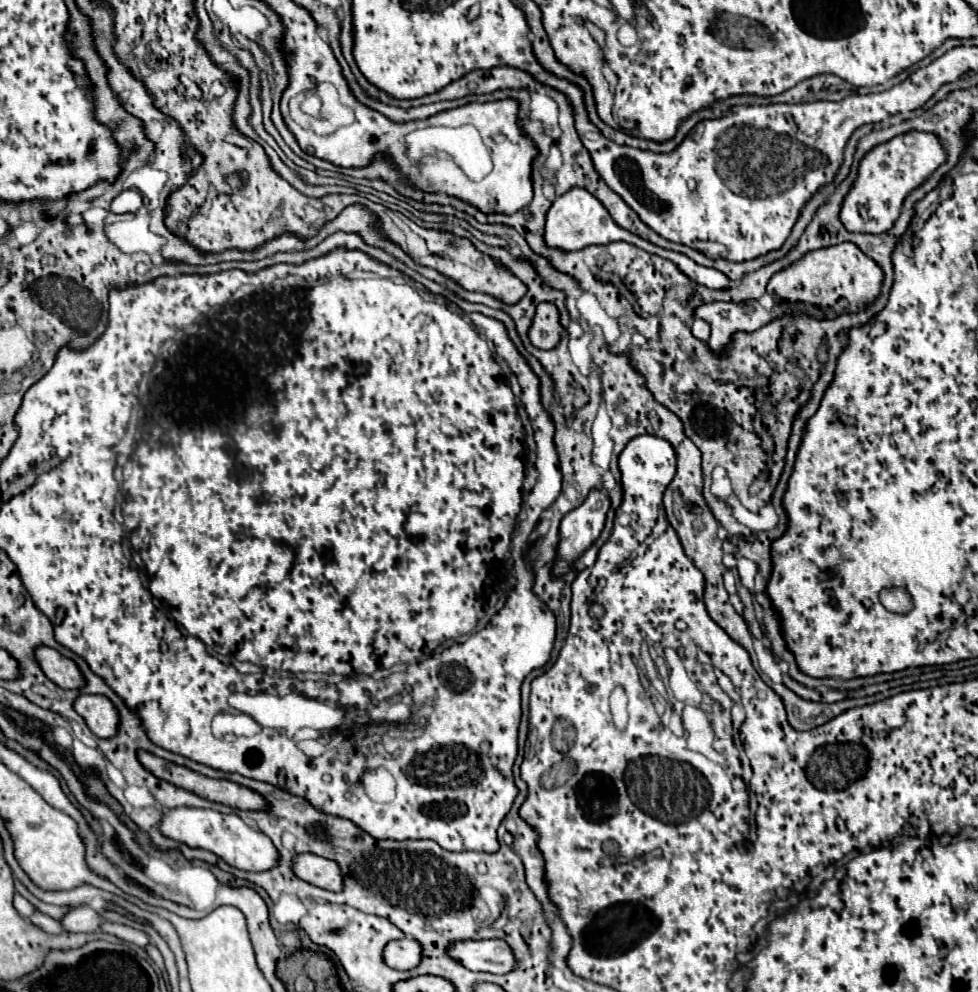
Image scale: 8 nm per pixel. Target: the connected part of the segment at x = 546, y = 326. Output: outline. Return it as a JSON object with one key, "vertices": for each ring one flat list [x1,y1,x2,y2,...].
{"vertices":[[551,303,547,311,536,311,532,325,528,329,528,339,538,349,552,349,560,341,562,325,556,306]]}

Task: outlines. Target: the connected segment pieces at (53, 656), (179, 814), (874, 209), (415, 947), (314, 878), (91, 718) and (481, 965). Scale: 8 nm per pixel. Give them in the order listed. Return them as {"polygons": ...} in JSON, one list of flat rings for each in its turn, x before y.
{"polygons":[[[40,645,34,649,34,657,40,669,44,671,44,675,50,681,54,681,58,687,76,689,84,685,84,677,80,675,80,669,76,667,76,663,60,655,56,649]],[[176,807,166,809,160,819,160,833,178,843,184,843,192,849,206,849,218,855,224,863,242,869,242,871,268,871,276,867,278,855,274,843,262,833,250,829,238,815,222,815,212,809,192,809,192,807]],[[910,131,904,135,896,135,894,139,872,147,858,165,858,177,852,183,848,195,842,201,840,221,848,231,854,233,884,233,888,231,900,215,902,201,906,195,924,183,928,175,942,165,946,159,944,147,936,135,928,135,922,131]],[[408,937,390,941,382,951,382,959,388,967,398,971,414,969,420,963,420,945]],[[312,853,296,855,292,859,292,871,296,877,314,887,322,887,328,891,340,891,342,887,340,869,336,867,336,863]],[[78,695,74,699,74,711,84,717,88,729,100,737,110,739,118,731,118,711,112,707,110,699,102,695]],[[502,939,486,941,452,941,448,945,448,955,464,965,470,971,488,971,488,973,508,973,516,965,516,959]]]}

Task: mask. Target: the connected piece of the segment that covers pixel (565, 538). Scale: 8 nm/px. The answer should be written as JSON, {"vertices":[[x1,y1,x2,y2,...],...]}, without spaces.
{"vertices":[[592,491,580,507,564,515,564,521,560,521,560,541,552,567,554,577,568,573,574,561,600,537,608,509,608,495,602,491]]}

